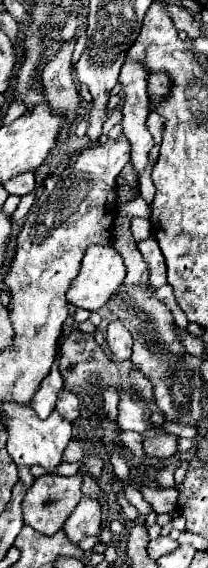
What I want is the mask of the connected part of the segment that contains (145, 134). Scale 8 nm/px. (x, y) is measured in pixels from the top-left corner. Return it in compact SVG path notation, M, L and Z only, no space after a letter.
M125 61L119 83L125 87L125 101L123 101L123 133L131 143L131 163L137 173L143 173L149 151L153 149L155 141L145 127L147 113L149 113L149 99L147 99L147 75L149 69L137 61Z

